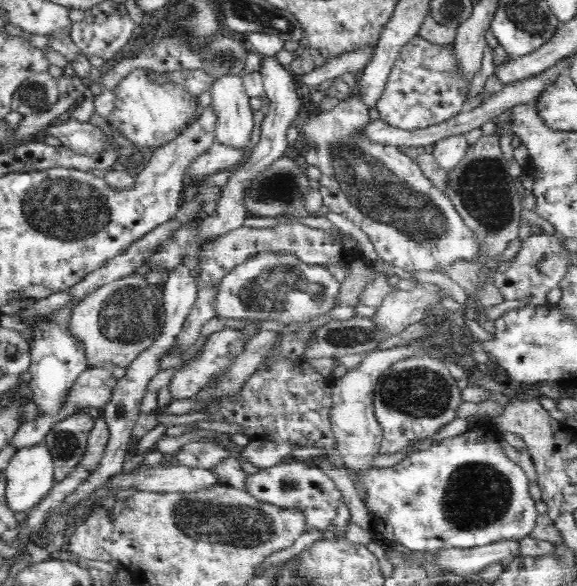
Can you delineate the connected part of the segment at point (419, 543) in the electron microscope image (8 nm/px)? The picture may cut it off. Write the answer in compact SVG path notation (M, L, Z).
M485 424L481 427L475 427L473 431L467 431L462 435L446 438L431 446L426 451L411 452L407 457L403 458L400 463L394 464L393 467L385 467L385 469L369 469L363 473L363 484L367 488L369 498L366 501L366 507L371 517L370 527L372 534L372 541L381 543L384 540L395 542L405 546L411 551L419 552L439 552L441 549L450 549L453 547L461 547L461 549L468 549L474 547L481 547L491 545L500 540L519 541L524 537L530 535L535 531L537 519L539 517L536 508L536 503L531 498L529 492L529 481L527 475L519 465L516 465L504 453L504 449L499 443L500 433L491 424Z

